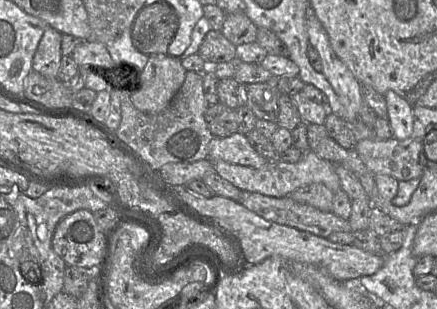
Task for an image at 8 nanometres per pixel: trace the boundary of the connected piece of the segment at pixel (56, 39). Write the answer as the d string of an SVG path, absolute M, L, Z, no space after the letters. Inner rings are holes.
M47 26L33 57L32 69L49 78L58 78L61 65L62 34Z

